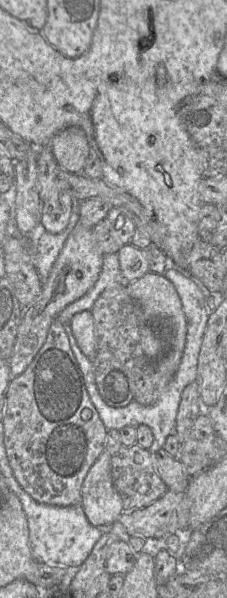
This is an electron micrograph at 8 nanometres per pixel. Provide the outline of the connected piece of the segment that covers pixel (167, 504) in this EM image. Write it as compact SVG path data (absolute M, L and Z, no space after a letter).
M168 489L164 495L148 506L133 511L123 511L117 522L124 526L126 534L129 536L143 536L146 539L149 537L166 538L175 531L187 528L189 517L190 500L186 491L175 492Z

